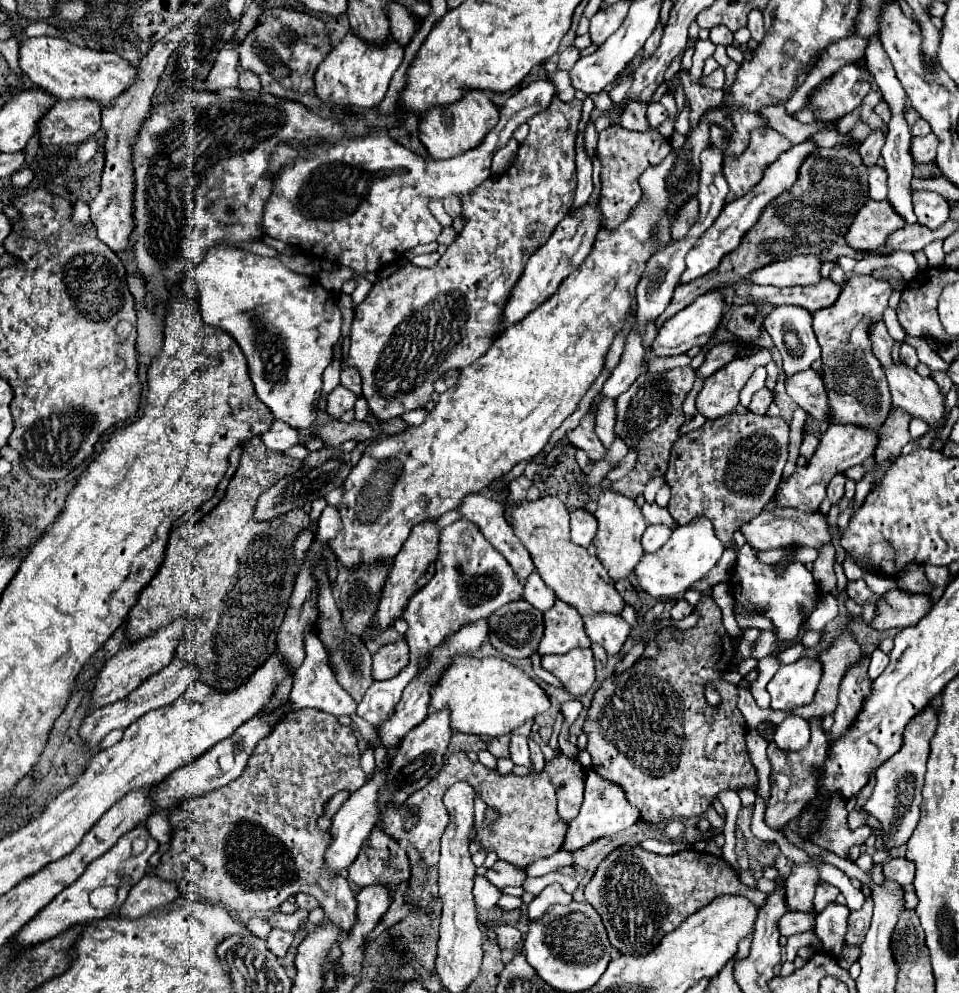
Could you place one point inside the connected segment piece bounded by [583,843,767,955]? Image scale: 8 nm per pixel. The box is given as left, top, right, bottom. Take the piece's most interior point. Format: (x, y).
(640, 896)

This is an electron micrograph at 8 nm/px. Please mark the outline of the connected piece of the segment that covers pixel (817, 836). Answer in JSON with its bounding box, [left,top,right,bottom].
[813,795,873,857]

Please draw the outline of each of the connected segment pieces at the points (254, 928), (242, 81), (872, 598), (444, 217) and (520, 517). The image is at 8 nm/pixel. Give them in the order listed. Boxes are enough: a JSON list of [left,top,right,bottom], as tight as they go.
[[247,917,271,940],[237,67,261,91],[845,579,879,605],[429,199,453,228],[505,495,625,615]]

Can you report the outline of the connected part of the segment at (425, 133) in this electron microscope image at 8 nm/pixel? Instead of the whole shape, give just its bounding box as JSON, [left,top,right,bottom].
[419,91,499,159]

